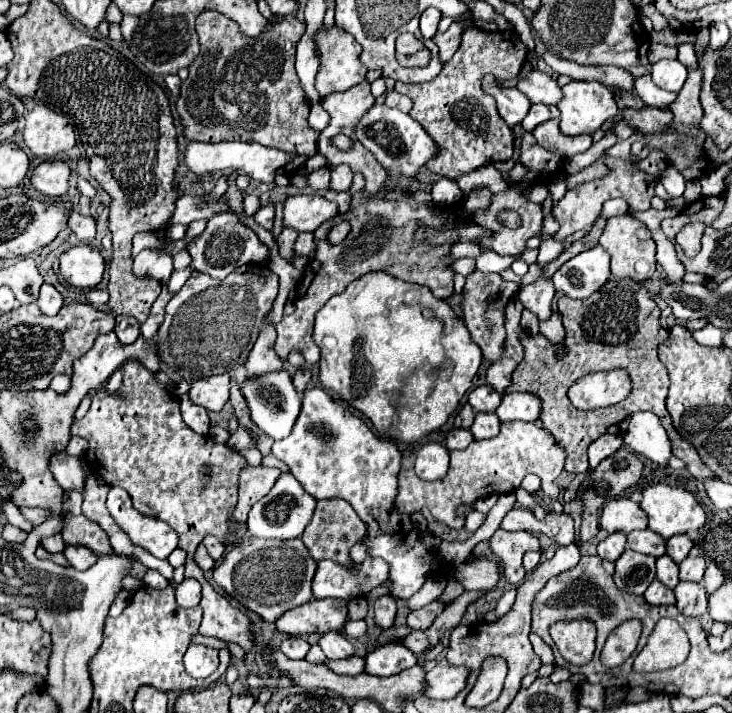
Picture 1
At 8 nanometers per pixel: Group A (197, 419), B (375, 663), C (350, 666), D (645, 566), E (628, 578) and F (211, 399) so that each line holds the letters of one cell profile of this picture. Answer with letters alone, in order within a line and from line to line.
A
B
C
D E
F

